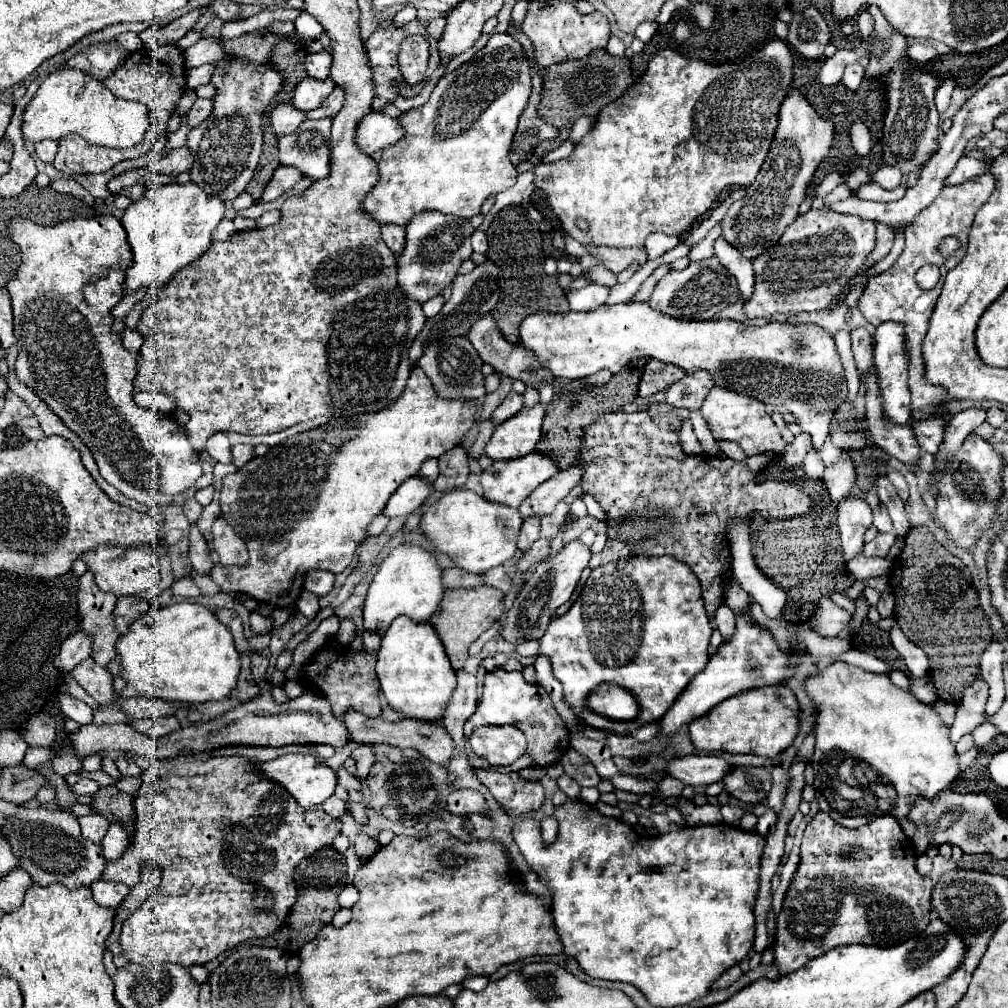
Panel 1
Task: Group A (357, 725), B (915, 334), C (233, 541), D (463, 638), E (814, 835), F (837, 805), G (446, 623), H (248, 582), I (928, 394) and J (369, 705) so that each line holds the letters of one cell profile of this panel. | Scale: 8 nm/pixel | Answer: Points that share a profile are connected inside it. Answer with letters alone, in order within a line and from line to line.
A
B I
C
D G
E
F
H
J

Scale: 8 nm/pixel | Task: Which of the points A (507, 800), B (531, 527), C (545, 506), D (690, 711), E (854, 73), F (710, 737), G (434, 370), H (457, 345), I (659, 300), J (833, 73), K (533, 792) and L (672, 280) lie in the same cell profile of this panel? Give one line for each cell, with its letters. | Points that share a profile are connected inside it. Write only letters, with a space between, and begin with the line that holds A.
A K
B
C
D
E
F
G H
I L
J

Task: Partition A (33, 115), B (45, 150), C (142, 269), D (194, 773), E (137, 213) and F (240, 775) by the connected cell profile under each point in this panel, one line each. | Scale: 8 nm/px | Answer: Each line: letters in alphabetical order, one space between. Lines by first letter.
A
B
C E
D F

